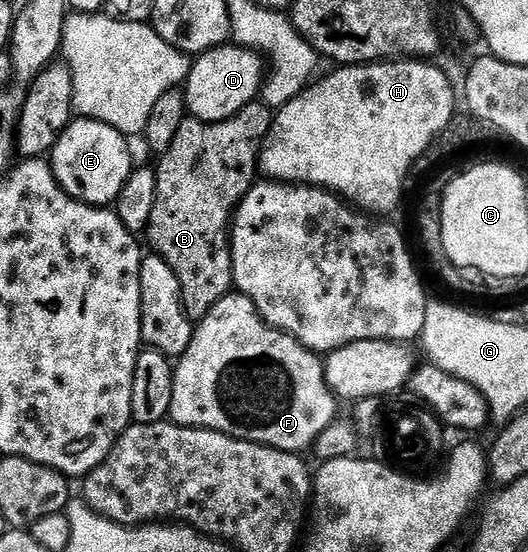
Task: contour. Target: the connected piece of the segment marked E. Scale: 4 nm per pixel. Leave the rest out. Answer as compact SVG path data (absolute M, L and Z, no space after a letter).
M107 123L87 125L84 131L78 131L75 127L67 127L49 152L51 170L54 171L60 185L74 199L80 199L82 203L89 203L92 207L114 204L133 170L131 151L127 148L128 136Z

